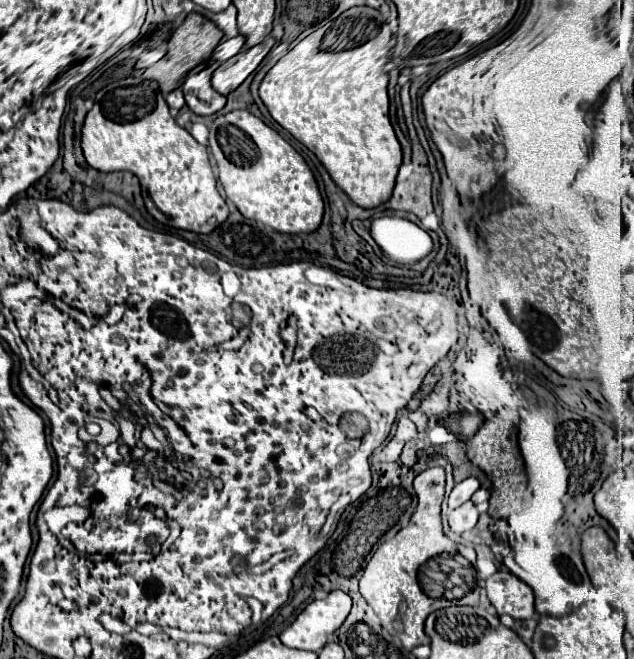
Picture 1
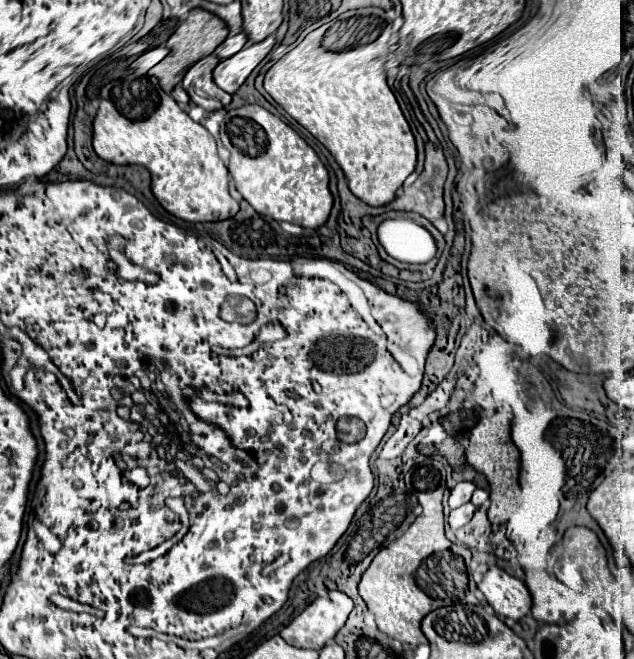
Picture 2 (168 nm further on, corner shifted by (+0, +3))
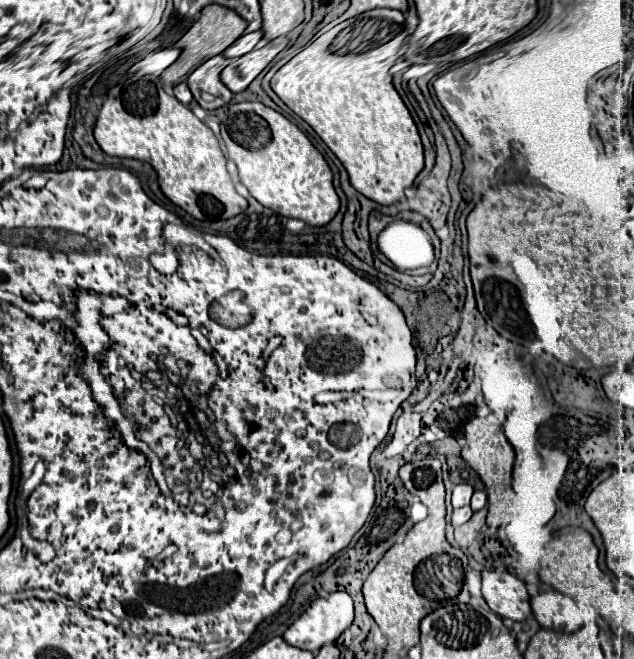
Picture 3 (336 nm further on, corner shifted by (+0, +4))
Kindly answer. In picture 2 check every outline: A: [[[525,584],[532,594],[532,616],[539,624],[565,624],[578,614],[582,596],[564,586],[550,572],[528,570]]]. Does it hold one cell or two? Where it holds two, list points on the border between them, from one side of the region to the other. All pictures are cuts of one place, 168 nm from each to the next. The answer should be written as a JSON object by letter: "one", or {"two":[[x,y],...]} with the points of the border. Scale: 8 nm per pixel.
{"A":"one"}

